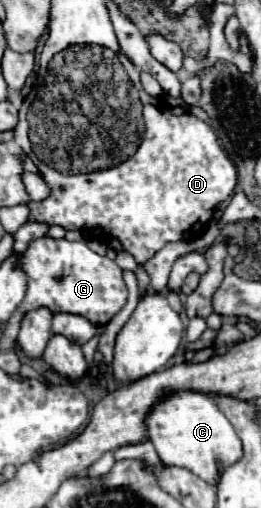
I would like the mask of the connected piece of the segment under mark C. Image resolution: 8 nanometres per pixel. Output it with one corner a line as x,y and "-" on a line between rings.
170,391
162,395
148,411
146,419
148,439
154,443
160,459
168,467
184,467
216,485
220,467
232,465
242,457
242,441
232,423
218,411
216,403
198,391

